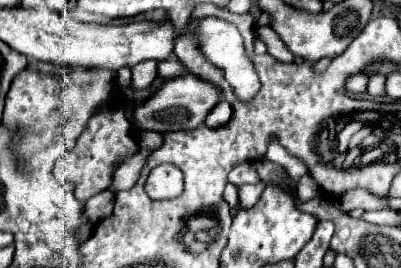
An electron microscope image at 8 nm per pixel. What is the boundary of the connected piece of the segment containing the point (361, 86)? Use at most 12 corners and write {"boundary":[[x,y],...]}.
{"boundary":[[353,75],[345,89],[351,93],[367,91],[367,75]]}

